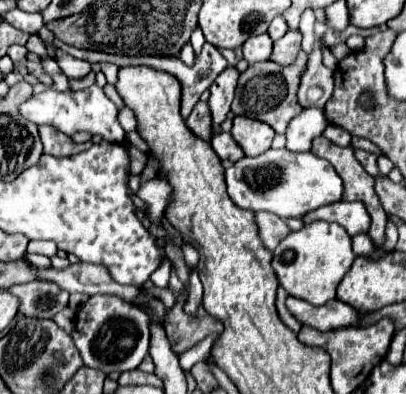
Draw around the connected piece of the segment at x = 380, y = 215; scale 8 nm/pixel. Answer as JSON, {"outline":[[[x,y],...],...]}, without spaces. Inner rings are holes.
{"outline":[[[319,136],[313,140],[313,148],[311,152],[315,152],[317,156],[323,156],[325,160],[329,160],[333,164],[333,168],[337,170],[337,174],[343,180],[343,200],[361,200],[367,206],[367,212],[371,214],[373,226],[369,236],[373,238],[375,244],[383,242],[383,234],[385,234],[385,224],[387,224],[387,214],[373,190],[371,184],[371,176],[363,170],[363,166],[355,160],[353,156],[353,148],[341,148],[333,142],[327,142],[327,138]]]}

